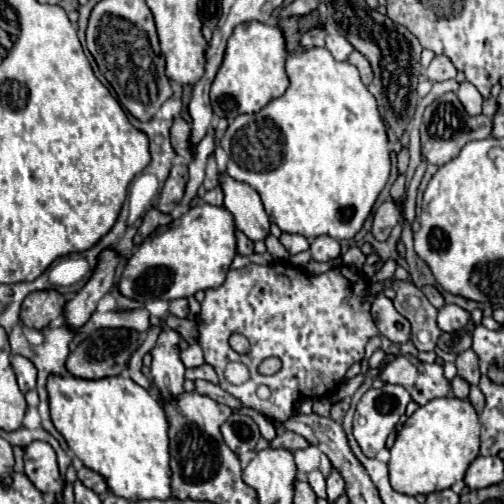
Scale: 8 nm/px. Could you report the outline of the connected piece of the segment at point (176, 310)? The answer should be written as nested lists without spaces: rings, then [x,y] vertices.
[[[186,298],[172,300],[172,310],[170,310],[170,314],[178,316],[178,318],[186,318],[188,312],[190,312],[190,308],[188,308],[188,300],[186,300]]]

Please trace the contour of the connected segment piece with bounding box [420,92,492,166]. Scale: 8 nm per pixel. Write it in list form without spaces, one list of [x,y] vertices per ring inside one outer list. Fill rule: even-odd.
[[[448,92],[444,96],[440,96],[438,100],[434,100],[426,112],[424,112],[424,122],[420,128],[420,138],[422,138],[422,156],[430,162],[430,164],[446,164],[452,158],[456,158],[462,150],[464,144],[472,142],[472,140],[482,140],[488,138],[492,134],[492,118],[480,114],[480,116],[468,116],[464,106],[460,104],[460,100],[456,98],[454,92]]]

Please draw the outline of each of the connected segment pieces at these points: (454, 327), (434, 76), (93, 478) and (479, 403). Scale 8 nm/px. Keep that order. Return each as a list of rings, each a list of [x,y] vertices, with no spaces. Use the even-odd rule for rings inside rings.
[[[446,304],[442,310],[438,310],[438,328],[442,332],[458,332],[462,330],[470,320],[470,312],[454,306],[454,304]]]
[[[436,56],[428,70],[426,70],[426,78],[430,82],[442,82],[442,80],[450,80],[450,78],[456,78],[456,68],[454,64],[450,62],[448,56]]]
[[[82,466],[82,468],[78,470],[78,478],[84,482],[84,486],[92,488],[96,494],[104,494],[104,492],[108,490],[106,480],[104,480],[98,472],[94,472],[94,470],[86,468],[86,466]]]
[[[470,386],[468,400],[470,400],[470,404],[476,408],[476,412],[480,414],[480,412],[482,412],[482,408],[484,408],[484,394],[480,392],[480,388],[478,388],[478,386]]]

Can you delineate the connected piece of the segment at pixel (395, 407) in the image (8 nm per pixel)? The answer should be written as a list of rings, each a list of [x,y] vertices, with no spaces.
[[[386,384],[384,388],[376,390],[370,388],[358,402],[356,406],[356,414],[354,414],[354,424],[356,424],[356,442],[362,448],[364,456],[372,458],[378,450],[382,450],[386,446],[386,438],[390,436],[390,432],[394,430],[394,426],[398,424],[400,416],[406,412],[406,406],[410,402],[408,390],[400,388],[396,384]]]

